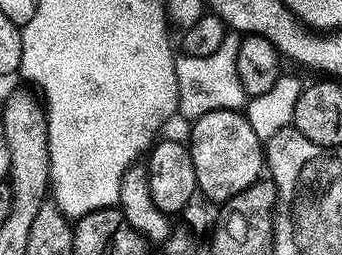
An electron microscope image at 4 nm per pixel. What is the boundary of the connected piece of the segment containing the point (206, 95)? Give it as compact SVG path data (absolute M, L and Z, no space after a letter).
M228 37L216 53L209 57L192 57L179 54L176 58L176 85L178 86L178 115L193 121L213 111L237 111L245 108L248 97L244 85L240 85L240 73L236 73L236 53L239 40Z

